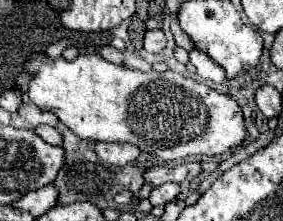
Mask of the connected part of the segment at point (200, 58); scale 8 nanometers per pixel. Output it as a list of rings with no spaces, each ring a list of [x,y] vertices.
[[[190,50],[190,62],[196,66],[196,72],[200,78],[204,78],[206,82],[212,82],[212,84],[224,84],[226,82],[226,74],[224,70],[212,62],[212,58],[208,58],[204,52],[200,50]]]

